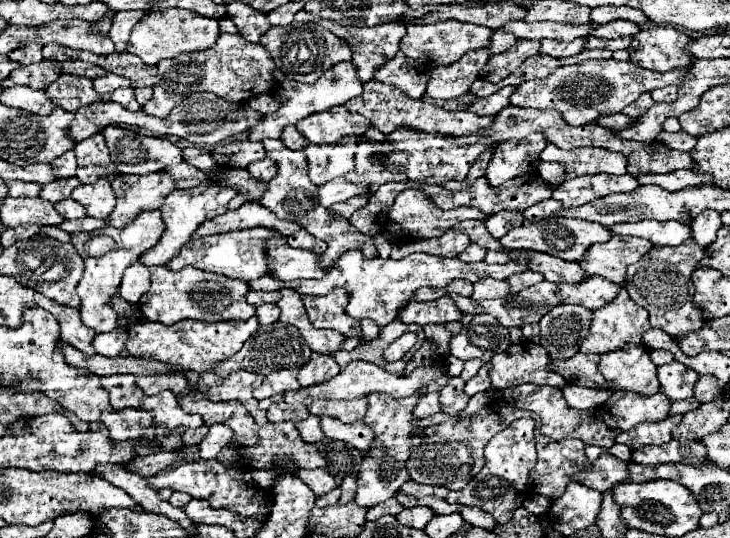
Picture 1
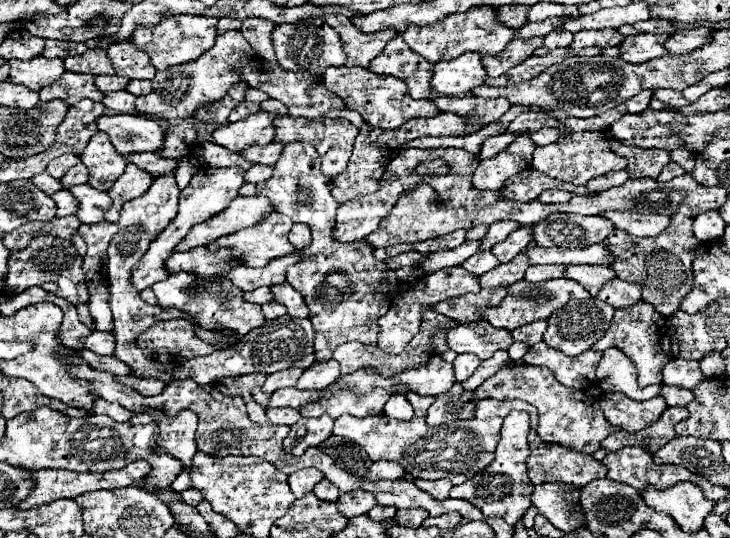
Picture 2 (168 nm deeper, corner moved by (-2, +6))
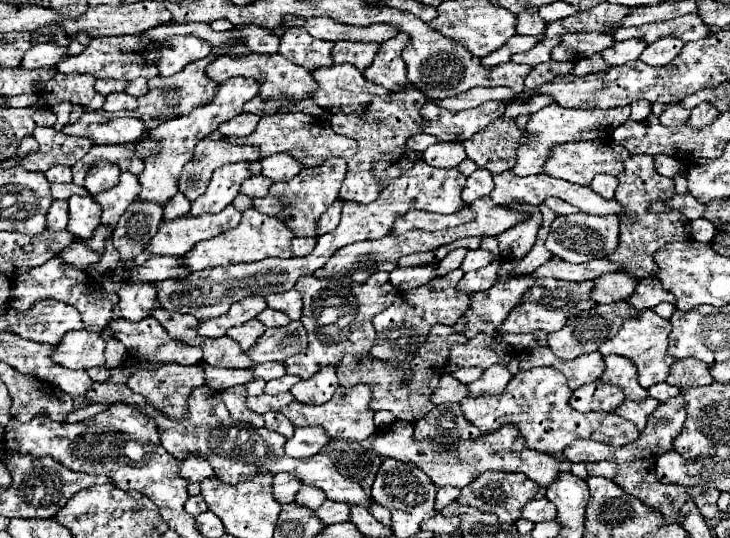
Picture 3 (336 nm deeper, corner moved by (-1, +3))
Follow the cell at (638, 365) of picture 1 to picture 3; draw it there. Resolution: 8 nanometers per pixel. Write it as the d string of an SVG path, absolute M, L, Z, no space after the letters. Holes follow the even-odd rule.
M605 356L605 372L601 376L605 384L619 386L625 392L627 400L643 400L647 398L647 390L637 382L637 368L629 358L623 356Z

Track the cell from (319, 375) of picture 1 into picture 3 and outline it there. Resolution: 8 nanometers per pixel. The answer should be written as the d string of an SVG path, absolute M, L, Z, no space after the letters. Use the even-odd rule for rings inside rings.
M327 366L327 368L321 368L315 376L295 384L291 388L291 394L299 402L305 402L305 404L323 404L323 402L331 400L337 386L339 386L339 382L337 382L337 374L335 374L335 366Z

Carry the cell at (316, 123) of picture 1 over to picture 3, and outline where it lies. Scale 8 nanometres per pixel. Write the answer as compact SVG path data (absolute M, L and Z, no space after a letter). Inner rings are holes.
M247 54L241 58L229 58L229 56L219 56L213 64L207 66L207 74L215 80L215 82L225 82L229 78L241 76L241 78L253 78L259 82L259 94L261 98L269 98L269 100L279 100L279 102L287 102L287 104L299 104L303 100L311 100L311 96L315 94L315 78L311 76L309 70L295 66L293 62L285 60L281 54Z

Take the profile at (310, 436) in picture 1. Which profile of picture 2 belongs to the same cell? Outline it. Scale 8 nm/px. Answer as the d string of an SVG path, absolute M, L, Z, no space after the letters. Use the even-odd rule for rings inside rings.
M324 415L318 419L300 419L296 425L290 427L288 437L284 439L284 451L300 457L308 447L318 447L332 435L332 417Z

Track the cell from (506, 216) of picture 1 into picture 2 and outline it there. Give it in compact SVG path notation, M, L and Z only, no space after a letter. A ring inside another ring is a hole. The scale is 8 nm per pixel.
M498 221L496 225L492 225L486 233L486 237L482 239L480 251L492 251L492 247L500 241L506 241L506 237L516 231L520 225L516 225L516 221Z

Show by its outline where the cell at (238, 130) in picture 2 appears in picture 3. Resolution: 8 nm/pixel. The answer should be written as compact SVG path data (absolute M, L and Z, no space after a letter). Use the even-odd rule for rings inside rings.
M203 138L193 152L191 162L179 176L179 192L189 200L201 196L211 180L213 170L231 162L259 160L259 148L231 144L227 138Z

